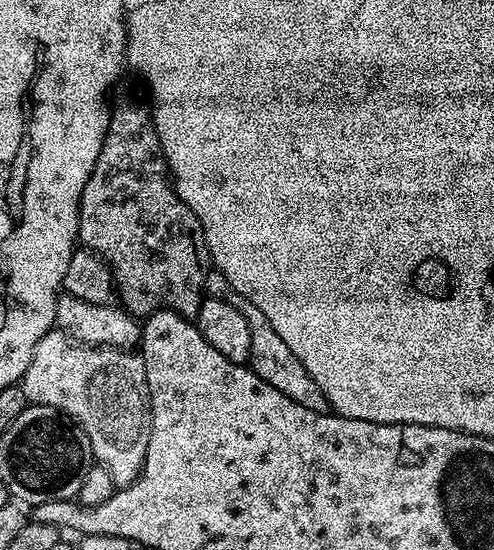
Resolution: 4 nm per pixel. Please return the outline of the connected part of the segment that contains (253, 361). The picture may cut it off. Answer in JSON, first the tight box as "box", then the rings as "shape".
{"box":[204,271,330,412],"shape":[[[215,271],[209,272],[204,281],[204,288],[207,296],[222,299],[226,303],[230,303],[230,307],[242,311],[242,315],[250,327],[250,355],[248,356],[250,367],[259,377],[266,379],[266,383],[270,383],[270,387],[274,387],[274,391],[282,391],[282,395],[286,395],[286,399],[294,399],[294,403],[302,403],[302,407],[310,407],[310,411],[329,412],[330,406],[328,400],[324,398],[324,392],[320,390],[318,383],[314,383],[314,379],[306,371],[306,367],[302,367],[298,355],[294,355],[294,351],[290,351],[290,347],[286,347],[286,343],[282,343],[282,339],[278,339],[274,327],[270,327],[270,319],[266,319],[266,315],[262,315],[262,311],[258,311],[258,307],[254,307],[254,303],[250,303],[250,299],[238,295],[238,291],[234,291],[234,287],[230,287],[226,275]]]}

